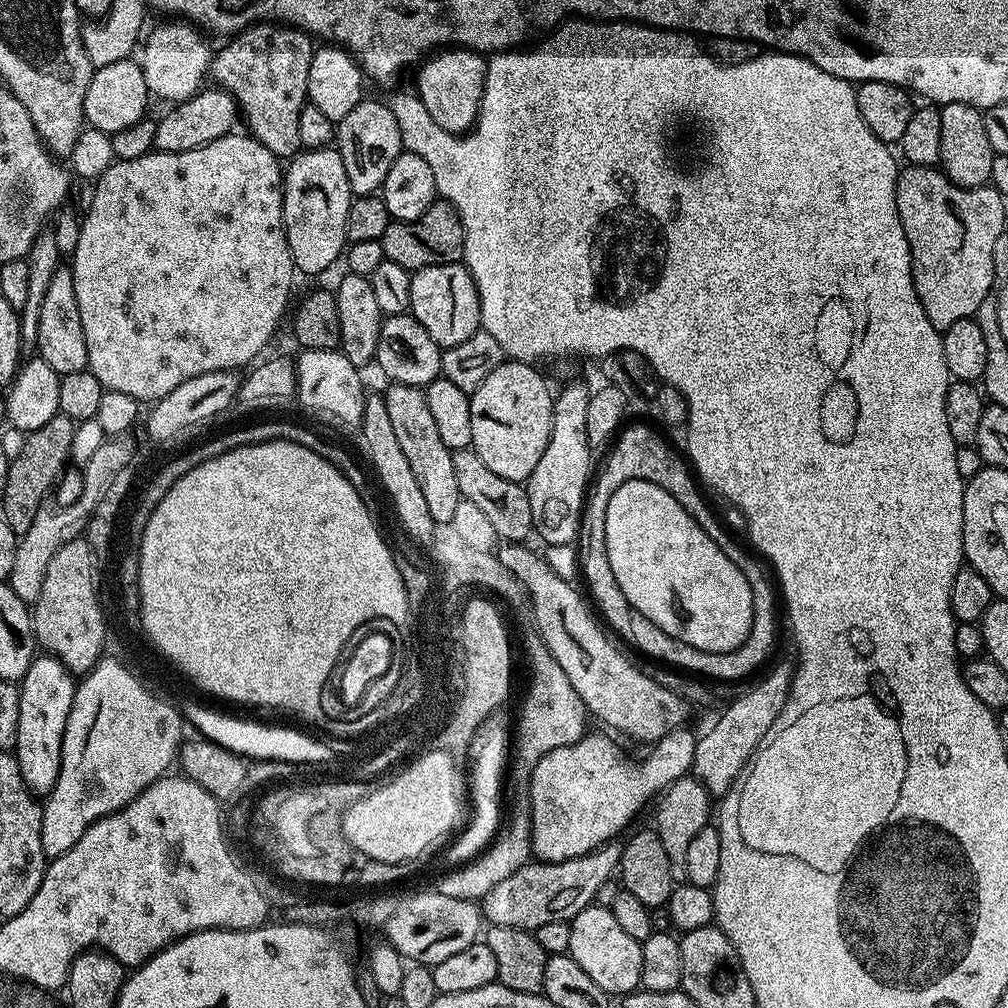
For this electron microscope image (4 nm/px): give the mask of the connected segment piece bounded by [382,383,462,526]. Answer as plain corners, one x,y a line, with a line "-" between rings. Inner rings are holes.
389,383
388,389
383,389
387,413
390,414
391,425
394,426
395,437
410,462
410,468
418,480
419,489
427,501
427,509
436,526
451,525
454,510
462,498
458,490
458,481
454,474
452,461
453,449
442,442
438,434
434,417
430,414
430,406
426,402
424,388
415,384

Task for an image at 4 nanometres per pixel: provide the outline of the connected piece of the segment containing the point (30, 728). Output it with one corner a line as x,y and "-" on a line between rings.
47,654
37,655
26,670
24,679
19,681
22,702
18,706
18,738
14,755
22,778
33,794
47,794
56,785
62,734
66,730
66,718
72,709
76,686
73,673
64,668
60,660

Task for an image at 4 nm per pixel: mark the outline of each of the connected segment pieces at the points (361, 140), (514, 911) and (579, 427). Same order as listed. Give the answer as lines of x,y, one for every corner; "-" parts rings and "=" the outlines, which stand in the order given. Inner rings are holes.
361,99
360,104
354,106
354,110
350,110
350,114
346,114
346,118
338,121
338,151
346,166
346,178
356,196
379,193
380,187
384,185
386,173
390,171
390,166
394,166
394,158
398,158
398,154
402,150
398,122
387,103
380,101
379,104
376,100
368,99
=
609,842
596,849
587,852
573,860
563,860
553,864
543,862
529,862
515,870
508,878
494,886
484,897
482,897
482,916
489,925
514,926
515,928
526,928
535,930
543,926
545,922
558,922
559,920
572,921
582,909
589,907
595,901
595,894
601,885
607,880
613,879
614,873
620,867
621,845
=
568,384
561,392
555,393
552,401
550,442
542,458
538,458
538,466
534,466
532,475
526,481
535,535
540,535
548,546
571,545
580,531
586,489
590,484
588,471
594,460
594,454
588,449
586,442
586,406
590,406
591,397
590,388
584,384

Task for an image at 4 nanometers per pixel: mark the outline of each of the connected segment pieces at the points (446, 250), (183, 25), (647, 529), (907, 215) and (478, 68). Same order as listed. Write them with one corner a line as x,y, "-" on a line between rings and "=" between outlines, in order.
437,199
422,214
413,220
392,220
380,239
384,258
398,262
398,266
417,272
419,268
429,268
439,264
459,264
464,258
464,227
454,205
447,200
=
178,18
165,21
149,34
140,65
149,93
168,100
167,103
177,104
199,91
200,82
207,77
212,64
214,50
202,36
204,34
189,21
=
628,478
618,485
614,494
610,494
610,502
606,506
606,554
610,558
614,578
618,578
618,586
622,586
622,594
626,594
628,605
633,610
641,612
646,618
650,618
650,622
654,622
654,626
662,626
662,630
666,630
666,634
686,642
693,650
697,652
733,652
746,638
746,634
750,634
752,591
742,570
738,570
738,566
734,566
734,562
730,562
730,558
726,558
726,554
722,554
722,550
718,550
714,538
710,538
710,534
706,534
706,530
702,530
702,526
698,526
698,522
694,522
694,518
690,518
686,509
670,494
666,494
666,490
662,490
660,484
639,478
=
908,164
899,169
896,177
896,205
898,206
898,218
902,222
902,230
908,239
908,245
912,251
912,281
916,287
918,298
922,302
922,310
926,310
926,318
930,318
930,326
934,326
937,332
943,332
954,322
975,317
978,306
982,306
982,298
986,298
988,292
994,288
994,241
998,239
998,234
1006,230
1004,224
1004,204
1005,197
1000,195
998,189
991,186
982,188
959,188
954,181
948,179
939,167
926,164
=
445,47
429,55
419,65
415,95
420,97
422,106
426,106
426,114
430,114
430,118
438,122
442,130
457,134
467,133
476,122
487,69
487,59
481,53
471,48

